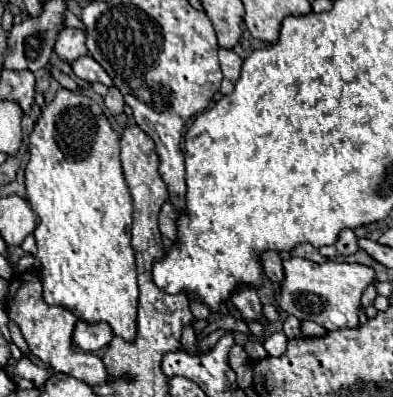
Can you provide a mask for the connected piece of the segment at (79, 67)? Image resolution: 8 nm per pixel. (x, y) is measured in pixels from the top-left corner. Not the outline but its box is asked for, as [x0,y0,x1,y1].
[71,55,113,87]

